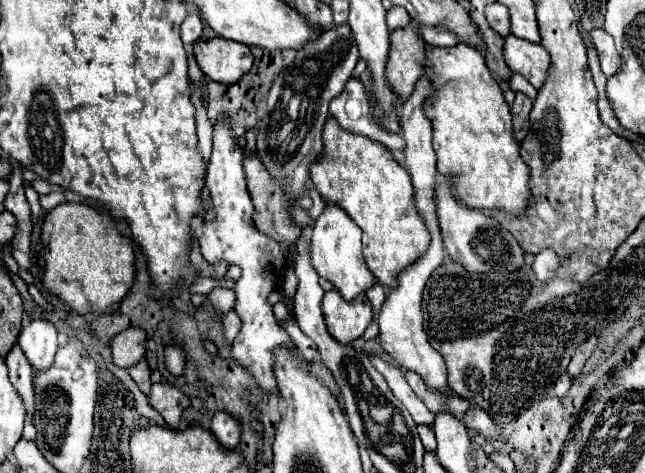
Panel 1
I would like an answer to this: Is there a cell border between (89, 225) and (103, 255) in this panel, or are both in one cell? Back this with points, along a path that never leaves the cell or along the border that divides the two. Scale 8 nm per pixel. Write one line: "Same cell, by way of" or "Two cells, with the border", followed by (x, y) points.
Same cell, by way of (96, 241)

